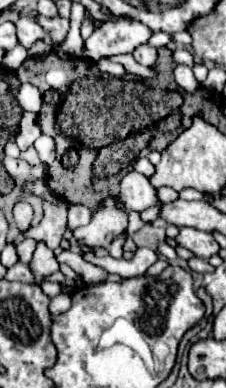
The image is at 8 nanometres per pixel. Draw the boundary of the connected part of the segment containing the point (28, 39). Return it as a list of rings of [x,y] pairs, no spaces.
[[[20,16],[20,20],[16,20],[16,30],[18,30],[18,40],[24,48],[30,48],[36,40],[46,36],[42,26],[36,24],[34,20],[30,20],[28,16]]]

